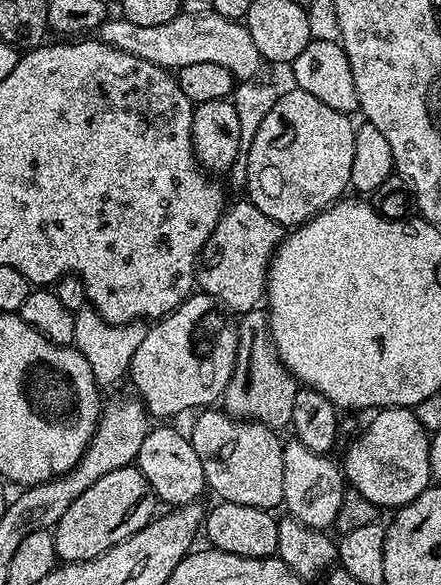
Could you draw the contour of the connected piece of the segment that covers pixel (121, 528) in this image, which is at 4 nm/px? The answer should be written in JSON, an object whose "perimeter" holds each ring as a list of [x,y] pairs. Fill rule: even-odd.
{"perimeter":[[[137,465],[116,468],[116,472],[108,472],[108,476],[100,476],[92,488],[68,504],[68,512],[64,512],[57,526],[53,527],[59,559],[63,563],[83,562],[108,552],[108,548],[144,529],[155,517],[154,509],[159,506],[158,497]]]}

